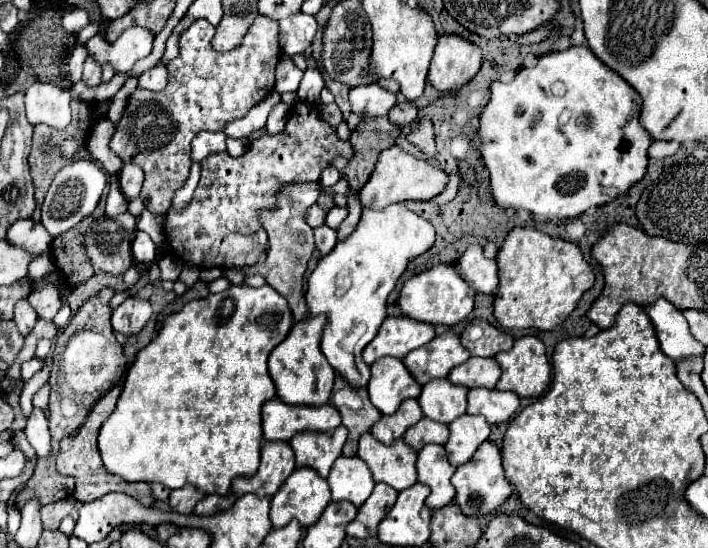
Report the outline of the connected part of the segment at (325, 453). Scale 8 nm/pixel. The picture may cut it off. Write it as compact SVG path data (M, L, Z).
M340 425L330 433L298 433L290 439L290 447L296 457L296 467L310 467L320 477L328 477L328 471L336 457L340 457L348 433Z

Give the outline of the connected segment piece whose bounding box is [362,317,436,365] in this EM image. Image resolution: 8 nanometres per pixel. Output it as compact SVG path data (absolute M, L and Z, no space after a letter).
M386 317L378 337L370 341L366 353L362 353L364 361L372 365L380 357L406 357L406 353L430 343L436 337L432 325L418 323L410 317Z

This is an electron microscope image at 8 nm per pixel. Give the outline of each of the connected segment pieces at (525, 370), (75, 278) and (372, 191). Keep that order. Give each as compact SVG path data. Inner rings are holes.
M520 337L510 351L502 351L494 359L502 367L496 389L512 391L520 397L540 397L548 389L552 371L546 347L538 337Z
M74 227L62 233L60 237L56 237L52 243L52 255L54 255L56 267L66 275L72 287L78 283L84 283L94 275L84 249L84 235L80 227Z
M394 145L380 153L372 177L360 191L360 201L364 209L386 209L392 203L402 203L408 199L430 201L446 189L446 183L448 183L448 175L436 163L418 159Z

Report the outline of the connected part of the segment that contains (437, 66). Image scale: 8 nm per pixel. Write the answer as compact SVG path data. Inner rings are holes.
M442 35L438 39L428 79L444 95L454 95L470 83L482 65L482 51L456 35Z

